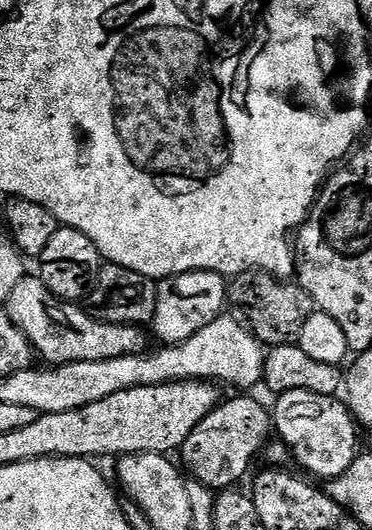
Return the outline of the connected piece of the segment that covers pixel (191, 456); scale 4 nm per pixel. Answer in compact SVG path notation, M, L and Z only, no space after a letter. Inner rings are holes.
M254 396L238 397L242 398L227 397L219 402L213 412L204 416L196 428L192 428L180 451L185 473L193 481L215 492L237 487L238 481L246 473L251 473L250 465L253 464L254 457L263 453L271 437L269 434L272 434L272 418L267 407L265 410L256 399L250 398Z

